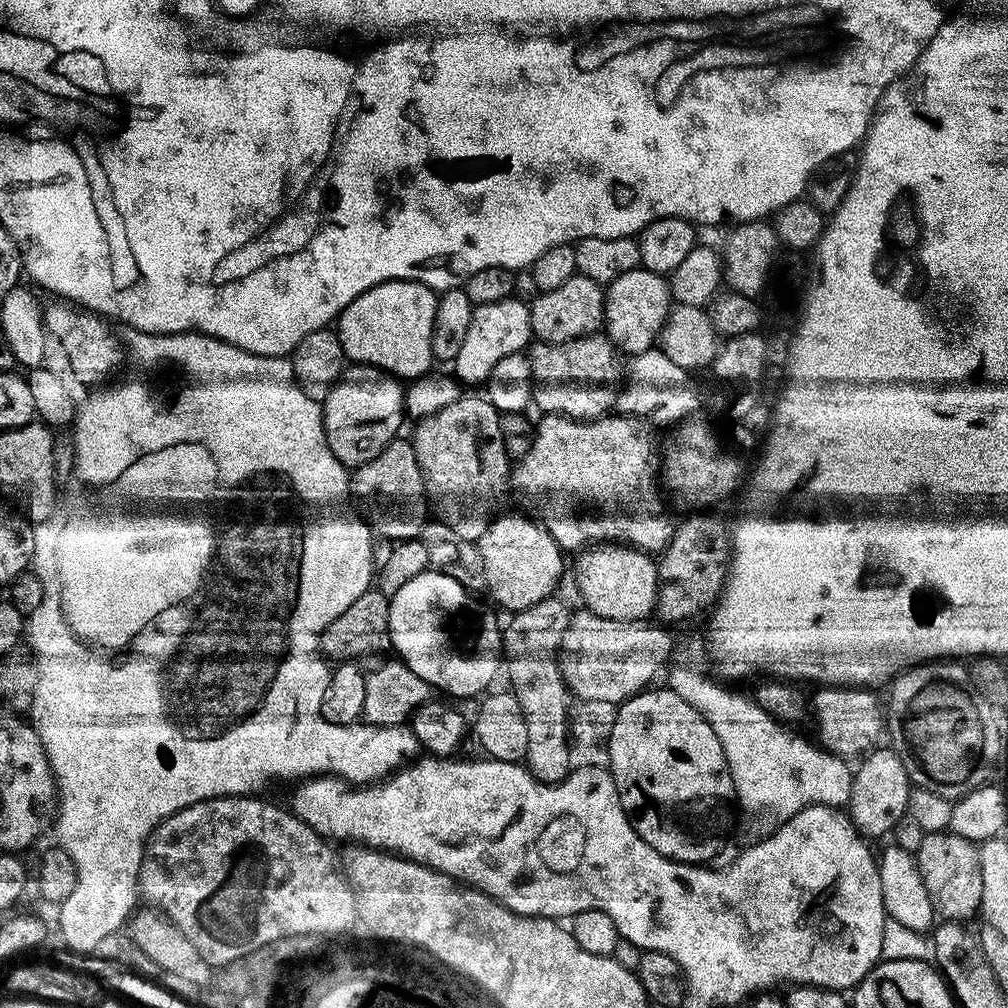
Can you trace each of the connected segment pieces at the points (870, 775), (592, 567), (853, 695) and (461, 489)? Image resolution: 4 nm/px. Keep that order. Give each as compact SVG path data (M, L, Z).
M876 746L859 761L852 778L852 793L846 805L846 815L857 832L865 838L884 836L893 831L901 820L905 819L910 781L906 766L893 752L891 747Z
M596 542L585 547L576 558L576 588L587 611L611 620L637 622L647 621L653 615L657 561L649 553L619 542Z
M820 686L815 690L816 697L811 697L810 708L813 713L816 711L818 744L823 751L845 758L859 757L879 741L876 739L882 736L886 724L886 708L875 691L863 686Z
M464 394L458 402L442 406L438 414L430 414L425 420L419 421L415 425L416 433L410 436L414 454L418 454L418 466L424 475L424 490L435 519L460 538L473 542L479 540L488 523L497 515L496 507L504 491L510 488L510 461L506 446L502 446L500 417L501 413L483 395Z

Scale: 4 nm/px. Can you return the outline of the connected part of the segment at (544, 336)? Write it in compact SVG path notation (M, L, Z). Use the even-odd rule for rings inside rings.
M579 274L572 276L555 290L546 290L534 297L528 304L532 335L539 343L557 344L570 342L574 338L582 338L599 333L604 326L604 288L594 282L594 278L586 278Z

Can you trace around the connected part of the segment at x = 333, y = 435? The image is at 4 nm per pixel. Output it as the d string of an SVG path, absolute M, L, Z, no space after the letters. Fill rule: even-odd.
M357 363L345 367L340 379L322 398L326 443L340 464L355 470L359 464L370 462L370 458L397 439L399 432L396 431L400 423L406 420L404 390L405 385L383 368Z

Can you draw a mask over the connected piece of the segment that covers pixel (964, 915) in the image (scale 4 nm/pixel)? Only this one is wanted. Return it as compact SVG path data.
M949 830L925 832L922 846L918 846L914 855L918 870L922 874L922 886L926 886L930 902L945 921L968 922L972 915L980 912L982 866L980 850L975 843Z

